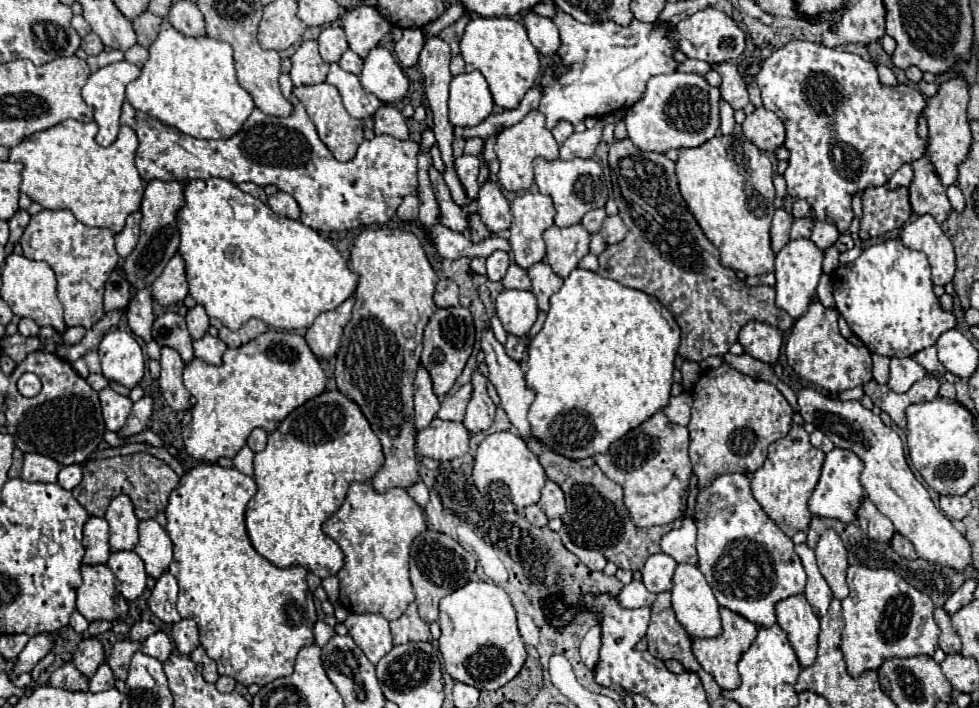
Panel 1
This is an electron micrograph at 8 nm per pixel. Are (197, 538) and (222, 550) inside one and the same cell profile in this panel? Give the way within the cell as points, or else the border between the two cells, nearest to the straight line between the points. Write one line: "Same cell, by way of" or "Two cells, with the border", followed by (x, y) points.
Same cell, by way of (205, 549)

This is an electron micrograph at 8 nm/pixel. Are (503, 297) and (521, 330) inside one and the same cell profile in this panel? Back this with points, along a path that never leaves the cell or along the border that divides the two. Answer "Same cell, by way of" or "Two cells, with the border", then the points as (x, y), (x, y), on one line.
Same cell, by way of (518, 312)

